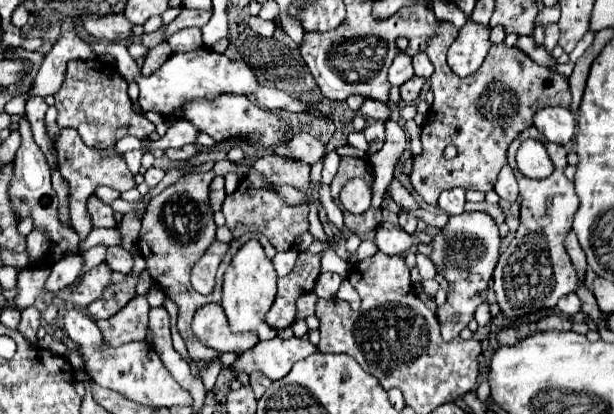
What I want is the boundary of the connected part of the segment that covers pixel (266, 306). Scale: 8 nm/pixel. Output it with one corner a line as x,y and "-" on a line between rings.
251,239
235,253
235,257
231,259
231,263
225,271
225,279
223,279
221,307
229,319
231,329
235,329
239,333
255,331
255,333
259,333
261,341
277,337
277,331
271,329
267,323
263,323
263,317
271,309
275,295
277,295
277,275
275,275
273,263
271,263
271,259
267,259
263,245
257,239

